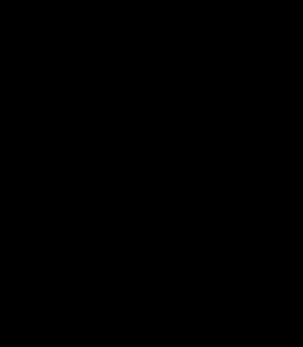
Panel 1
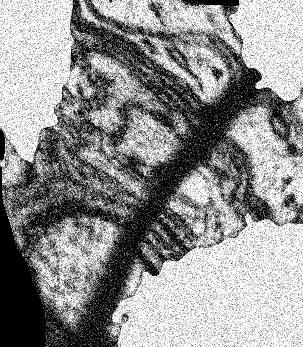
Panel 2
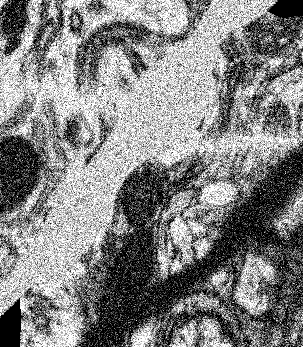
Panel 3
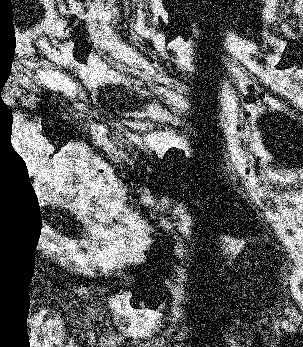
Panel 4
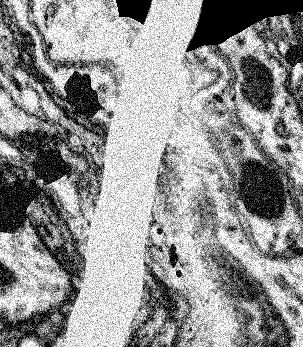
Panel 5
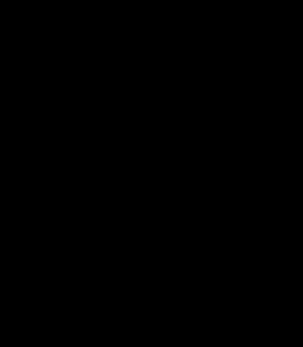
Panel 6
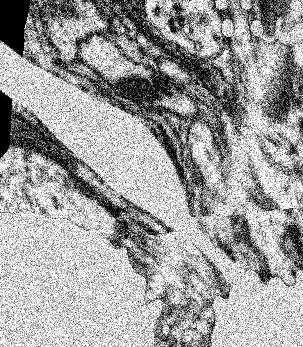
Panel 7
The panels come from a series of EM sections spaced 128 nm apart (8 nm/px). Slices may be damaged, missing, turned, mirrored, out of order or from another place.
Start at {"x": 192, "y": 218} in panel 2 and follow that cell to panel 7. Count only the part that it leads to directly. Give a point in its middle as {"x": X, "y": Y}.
{"x": 200, "y": 140}

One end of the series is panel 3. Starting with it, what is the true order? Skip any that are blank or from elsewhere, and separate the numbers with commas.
3, 4, 5, 7, 2

